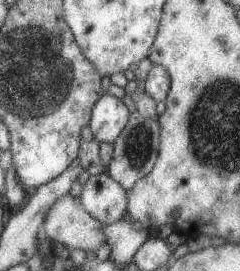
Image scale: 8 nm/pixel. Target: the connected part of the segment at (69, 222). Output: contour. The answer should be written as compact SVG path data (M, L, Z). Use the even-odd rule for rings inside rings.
M65 194L49 208L39 231L41 237L46 235L46 239L69 250L79 249L91 255L105 243L102 225L86 213L79 199Z

